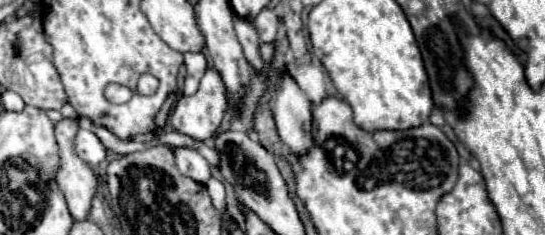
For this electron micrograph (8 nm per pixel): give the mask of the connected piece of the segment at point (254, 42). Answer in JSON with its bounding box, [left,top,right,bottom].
[234,16,262,70]

